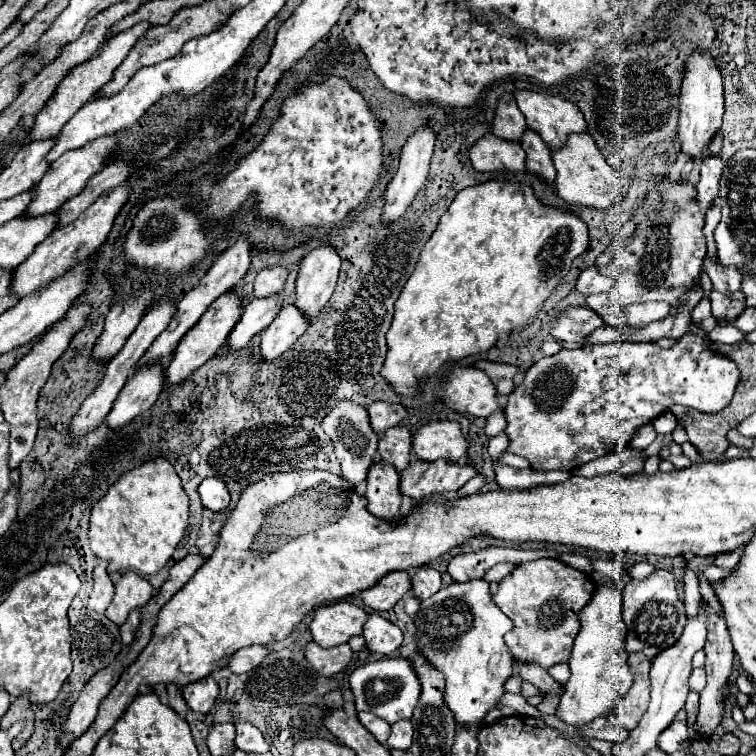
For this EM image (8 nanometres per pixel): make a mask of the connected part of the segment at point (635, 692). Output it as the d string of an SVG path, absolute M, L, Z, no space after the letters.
M637 676L631 690L615 702L615 714L627 730L633 730L649 704L649 680Z

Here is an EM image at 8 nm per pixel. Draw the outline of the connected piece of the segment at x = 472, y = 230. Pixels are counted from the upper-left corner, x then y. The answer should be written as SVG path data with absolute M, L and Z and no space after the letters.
M491 180L461 190L423 246L417 266L395 304L381 376L399 396L417 396L421 394L421 380L471 354L487 352L497 344L499 334L511 334L533 324L543 302L571 270L575 256L587 250L587 242L587 226L577 216L539 204L527 184Z

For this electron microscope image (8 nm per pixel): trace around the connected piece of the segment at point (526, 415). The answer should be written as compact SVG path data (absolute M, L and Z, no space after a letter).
M693 334L681 336L667 350L661 350L651 342L611 342L585 344L581 348L563 348L555 356L537 360L525 372L523 382L511 392L505 406L505 432L509 436L507 452L527 458L533 470L569 472L589 462L591 458L617 452L621 448L619 442L629 442L639 426L653 422L671 404L683 404L701 412L723 410L731 402L737 382L737 364L725 356L717 356L711 350L709 338L699 338Z

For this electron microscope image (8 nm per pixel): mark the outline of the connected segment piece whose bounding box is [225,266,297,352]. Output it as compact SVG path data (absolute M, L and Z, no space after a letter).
M293 266L293 270L289 272L287 286L285 286L285 292L281 298L261 298L261 300L253 298L247 304L241 320L235 324L235 328L229 334L229 340L225 344L227 352L239 352L241 348L245 348L251 342L251 338L255 334L259 334L273 322L273 318L279 314L283 304L287 304L287 300L293 298L295 276L297 276L297 266Z

